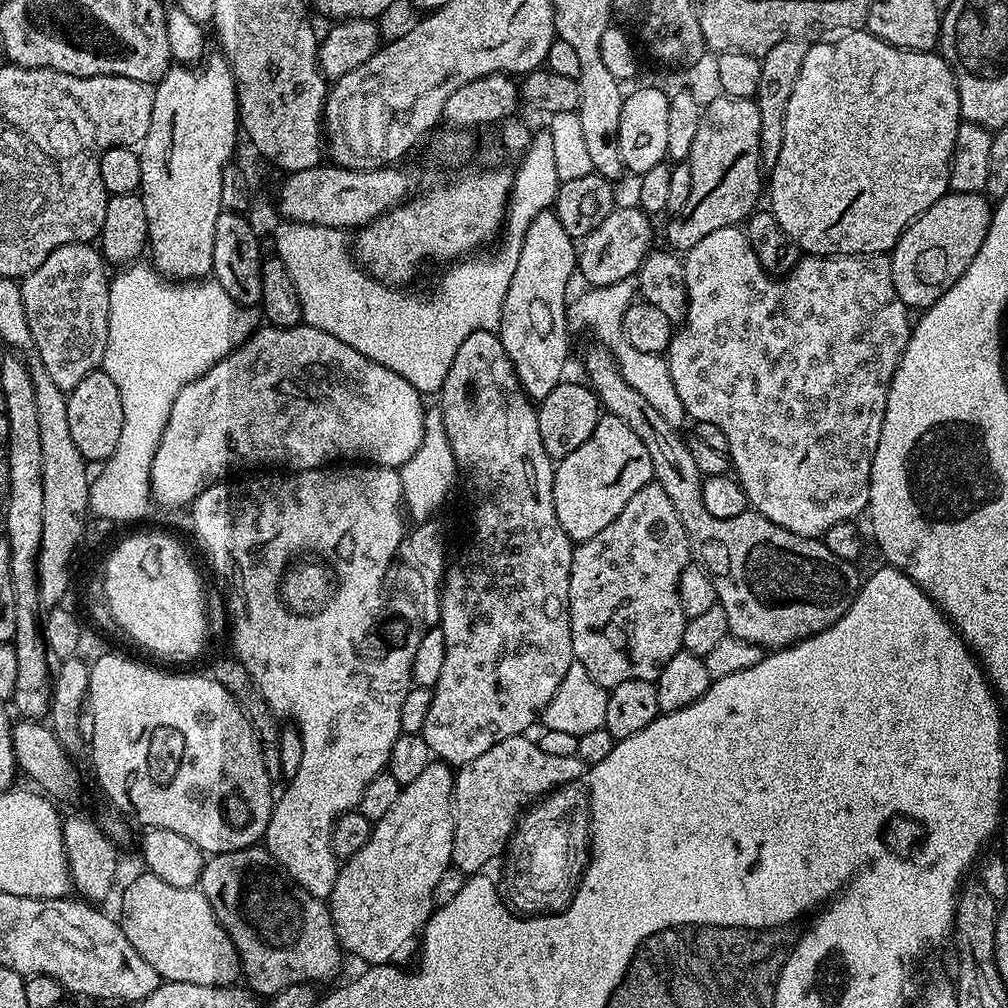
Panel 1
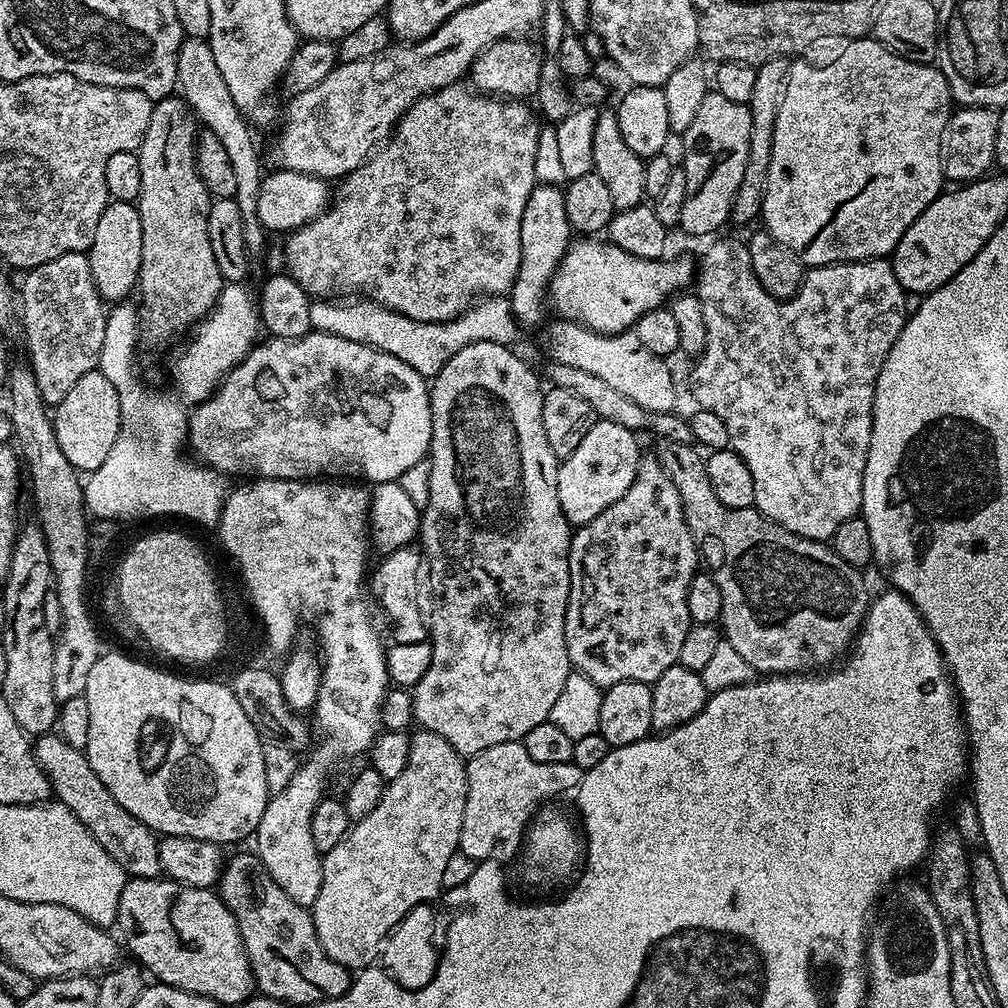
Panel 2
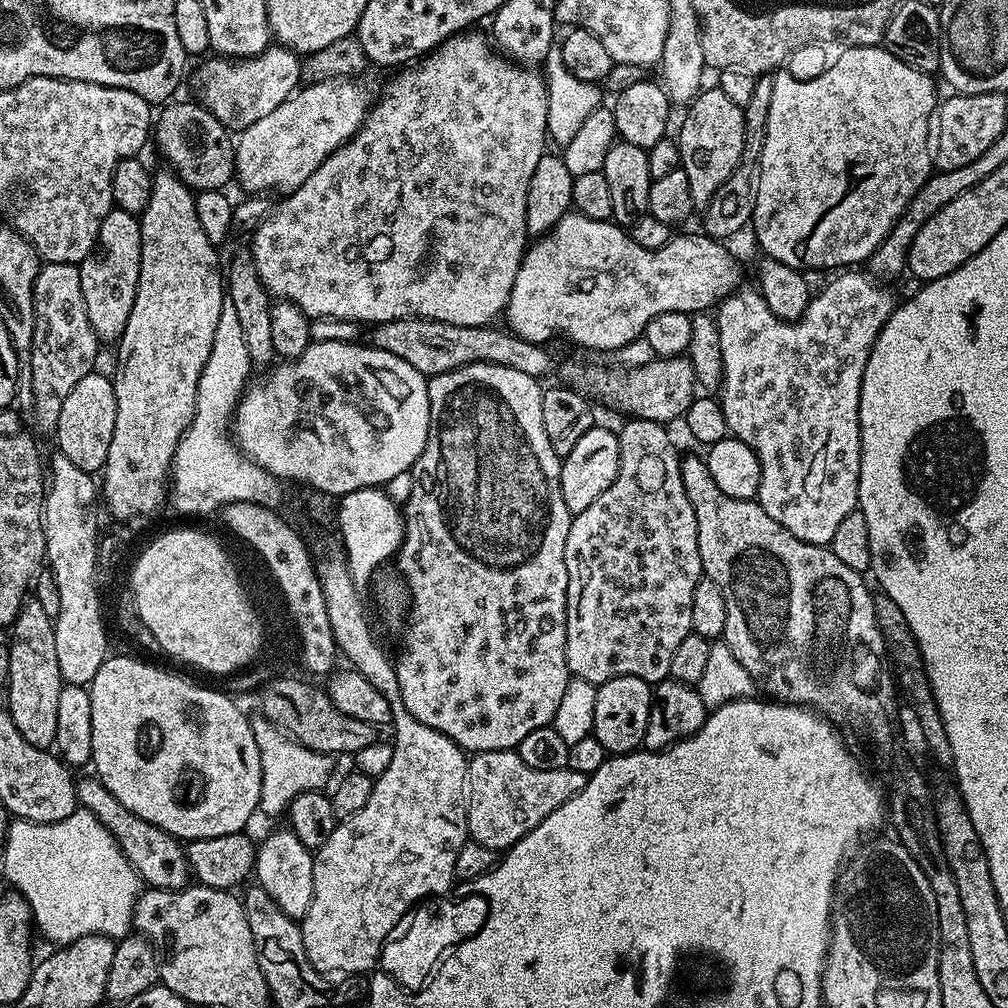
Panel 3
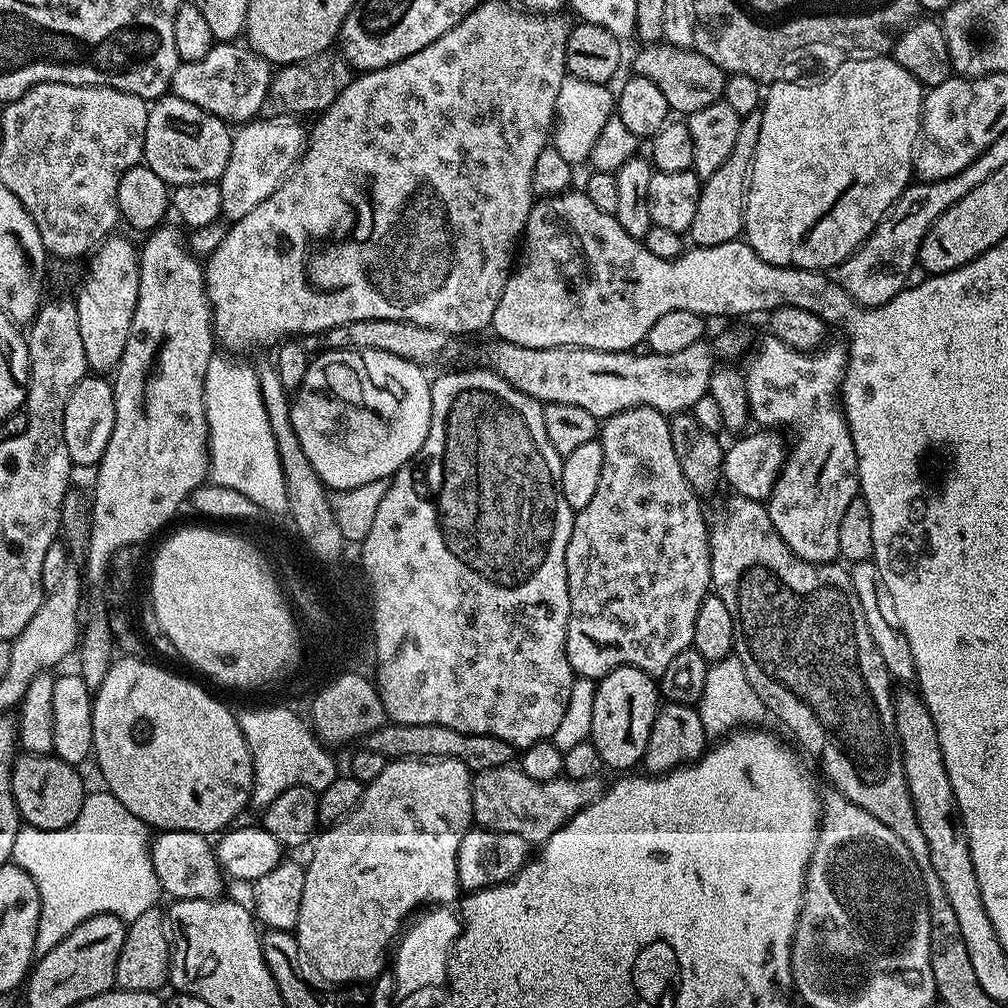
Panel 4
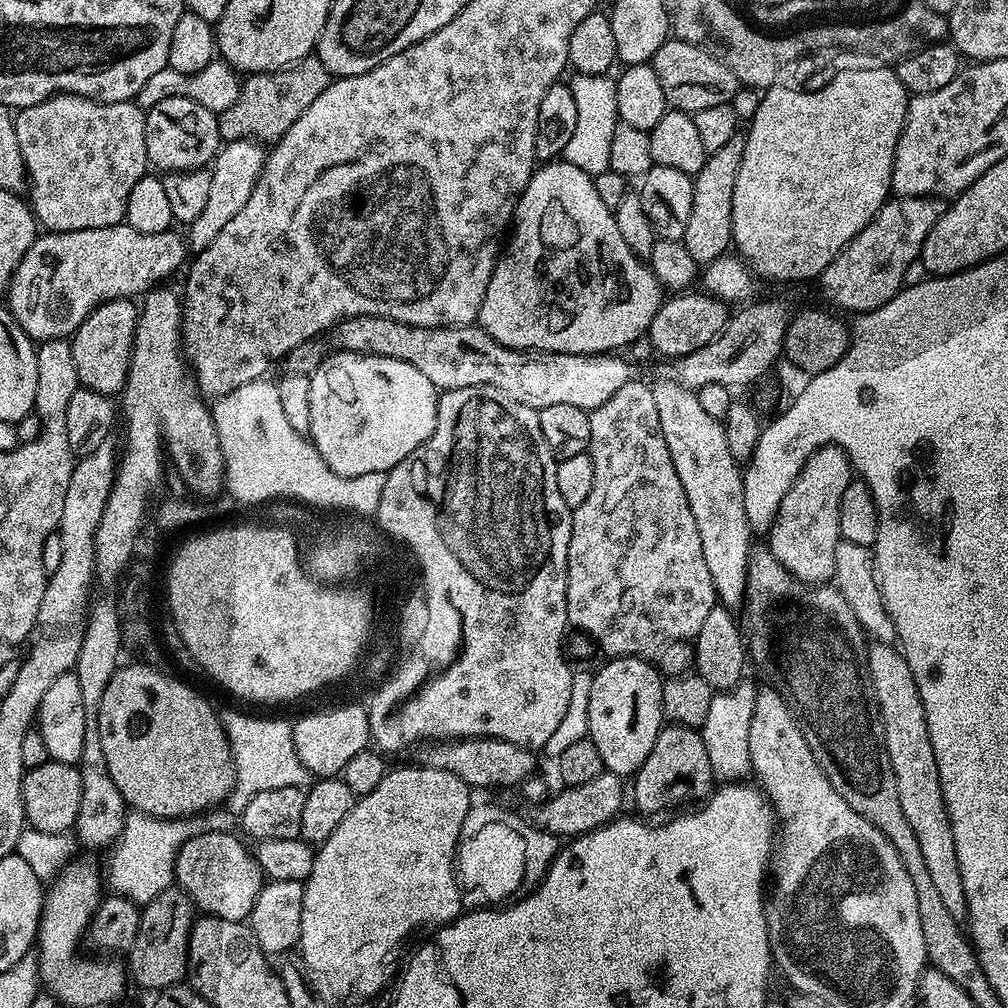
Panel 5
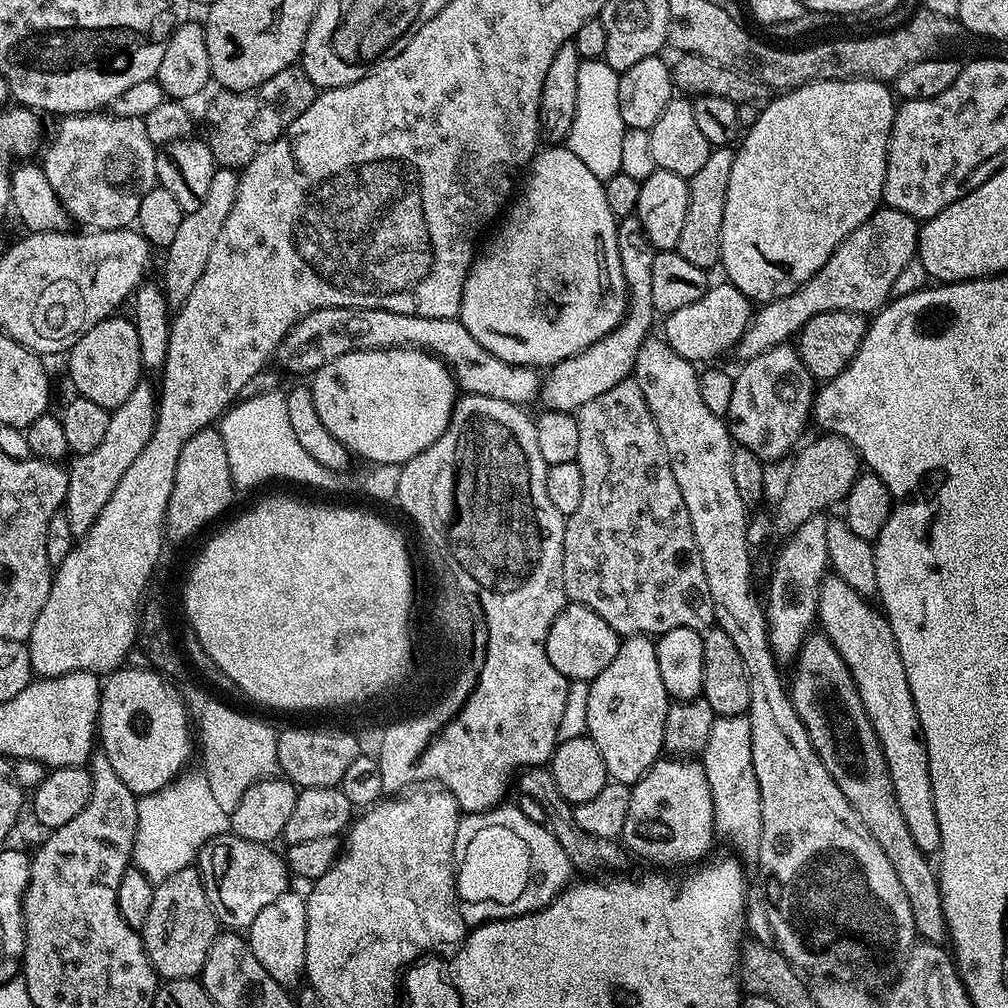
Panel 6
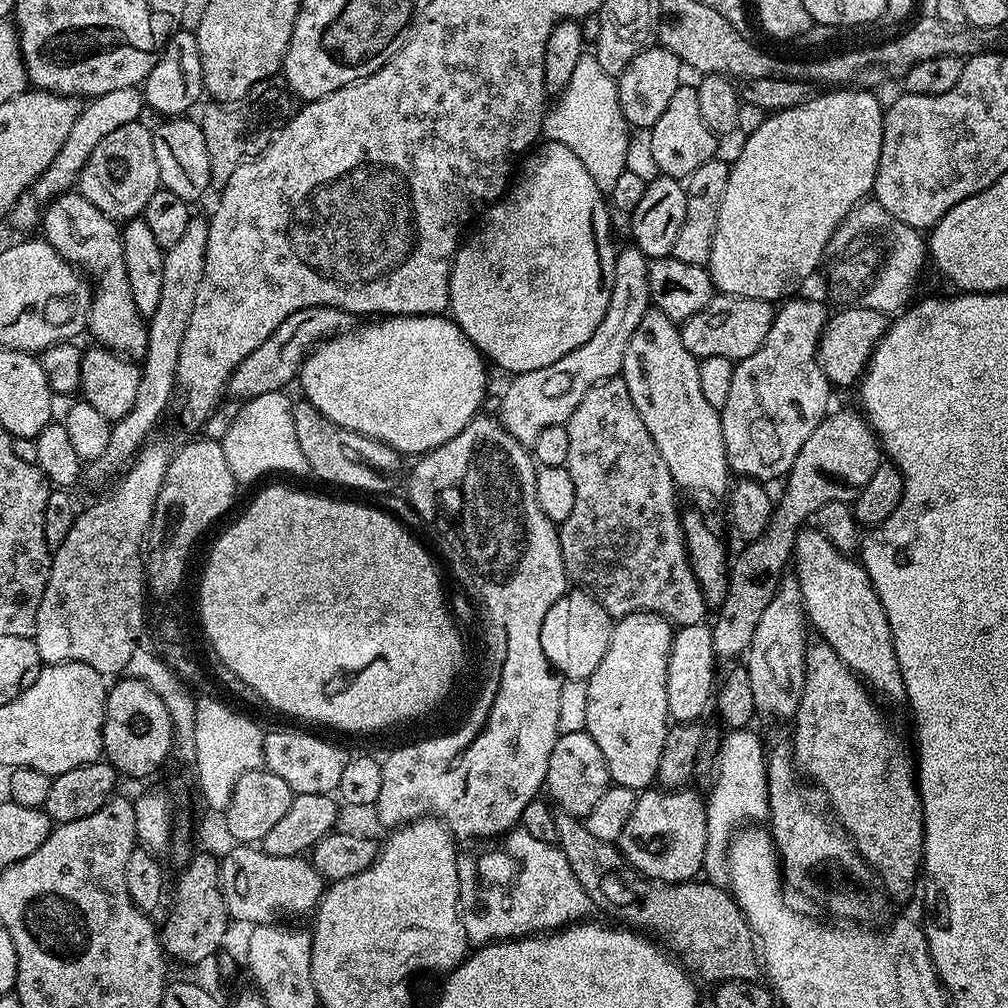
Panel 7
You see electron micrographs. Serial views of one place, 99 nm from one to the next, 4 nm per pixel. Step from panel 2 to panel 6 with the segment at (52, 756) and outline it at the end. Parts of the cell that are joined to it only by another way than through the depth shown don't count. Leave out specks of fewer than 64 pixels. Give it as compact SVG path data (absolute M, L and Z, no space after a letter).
M235 834L216 836L213 840L200 847L198 867L206 890L206 898L214 910L217 921L225 929L247 930L254 922L254 918L258 918L258 913L266 906L270 906L270 902L276 901L277 898L282 898L284 892L289 891L290 884L288 884L288 880L290 881L290 873L288 865L285 857L281 853L279 856L274 849L275 847L250 842L246 838Z

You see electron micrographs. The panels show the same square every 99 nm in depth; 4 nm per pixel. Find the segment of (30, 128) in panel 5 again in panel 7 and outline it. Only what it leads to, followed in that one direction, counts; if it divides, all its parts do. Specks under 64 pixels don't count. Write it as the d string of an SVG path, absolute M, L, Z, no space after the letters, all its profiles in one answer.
M140 123L123 124L114 130L114 134L106 134L102 142L90 154L86 166L80 171L78 191L83 194L102 214L106 214L117 222L127 222L139 217L144 211L146 202L150 202L151 196L162 187L158 174L158 162L154 158L154 142L152 141L152 129L142 126Z

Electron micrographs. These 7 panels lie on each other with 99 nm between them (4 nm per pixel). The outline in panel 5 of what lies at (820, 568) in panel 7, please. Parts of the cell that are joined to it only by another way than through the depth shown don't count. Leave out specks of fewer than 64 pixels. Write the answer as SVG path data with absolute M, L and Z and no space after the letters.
M878 643L868 648L868 673L882 718L886 754L890 754L890 766L894 766L894 782L898 782L898 802L902 802L902 814L906 814L918 838L922 858L930 869L930 878L946 910L950 910L956 920L967 921L966 890L962 890L962 870L958 870L954 830L950 830L950 814L942 798L938 762L934 759L934 746L930 746L926 710L922 710L922 698L918 694L914 674L910 674L910 666L899 647Z

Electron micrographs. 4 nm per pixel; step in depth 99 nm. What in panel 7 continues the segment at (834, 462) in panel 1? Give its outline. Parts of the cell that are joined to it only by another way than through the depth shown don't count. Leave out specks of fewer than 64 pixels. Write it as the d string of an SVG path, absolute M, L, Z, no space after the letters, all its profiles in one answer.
M785 575L770 606L766 606L766 611L762 613L746 653L746 667L750 674L750 687L754 693L757 713L764 715L765 712L780 720L787 716L788 719L795 717L804 689L804 659L810 643L807 631L809 629L806 627L800 586L795 575Z

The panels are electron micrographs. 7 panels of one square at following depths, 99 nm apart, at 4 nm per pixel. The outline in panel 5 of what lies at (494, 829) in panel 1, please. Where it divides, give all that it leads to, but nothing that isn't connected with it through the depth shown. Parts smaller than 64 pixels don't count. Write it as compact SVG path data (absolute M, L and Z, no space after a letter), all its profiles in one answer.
M607 770L600 772L598 778L590 778L590 782L582 782L571 786L561 787L561 792L549 795L543 804L535 805L535 827L543 828L557 838L575 838L583 836L585 832L592 832L604 824L617 819L624 808L626 800L625 777Z

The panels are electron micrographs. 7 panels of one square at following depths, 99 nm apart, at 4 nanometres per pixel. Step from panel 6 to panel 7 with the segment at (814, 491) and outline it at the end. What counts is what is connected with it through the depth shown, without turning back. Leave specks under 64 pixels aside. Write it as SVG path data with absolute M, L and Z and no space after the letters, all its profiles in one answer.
M829 411L824 421L816 427L814 434L806 438L794 466L788 471L788 489L784 497L774 504L772 520L768 529L757 540L747 541L740 553L735 553L728 569L728 593L718 606L716 624L711 625L712 641L717 657L724 662L732 662L735 656L743 657L754 638L754 630L762 619L766 606L779 590L780 581L792 560L792 545L796 543L796 533L804 519L815 517L823 504L830 502L855 501L857 490L864 488L874 470L882 463L880 438L872 431L872 425L859 411Z

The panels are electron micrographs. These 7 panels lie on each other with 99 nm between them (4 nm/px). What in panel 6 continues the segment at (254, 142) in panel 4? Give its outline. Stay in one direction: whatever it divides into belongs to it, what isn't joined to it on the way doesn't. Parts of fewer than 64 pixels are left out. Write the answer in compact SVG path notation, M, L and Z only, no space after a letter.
M217 167L210 178L210 187L206 198L202 198L202 206L198 210L187 213L182 218L182 226L178 226L174 242L163 253L164 280L162 289L168 300L168 307L172 310L180 309L190 298L190 290L194 290L202 270L206 270L206 261L210 259L210 250L214 250L214 242L218 238L226 217L230 215L230 206L234 206L234 198L238 194L239 175L233 169Z

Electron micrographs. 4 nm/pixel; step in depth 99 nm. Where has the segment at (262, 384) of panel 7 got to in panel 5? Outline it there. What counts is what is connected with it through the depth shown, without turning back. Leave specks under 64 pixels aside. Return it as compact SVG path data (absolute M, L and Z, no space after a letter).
M351 316L345 320L340 320L331 329L330 344L333 349L343 350L346 352L357 352L363 356L381 356L382 358L394 358L402 362L410 362L410 366L414 366L414 370L418 370L422 374L426 374L426 378L430 378L430 382L438 390L450 391L461 389L462 387L493 387L502 394L506 394L506 398L514 398L514 402L522 402L522 406L530 406L537 410L546 406L555 406L560 403L562 406L566 402L570 402L570 406L578 406L579 408L587 408L589 410L602 406L602 402L606 402L614 394L618 394L618 390L622 390L622 386L626 386L626 382L630 382L634 378L632 368L624 360L619 360L616 354L597 354L595 356L579 356L578 354L562 354L561 352L538 352L535 350L518 350L517 348L507 348L502 346L502 342L498 342L490 334L486 334L484 329L479 326L469 326L467 328L427 328L426 326L414 326L406 322L398 322L394 318L386 318L385 316Z

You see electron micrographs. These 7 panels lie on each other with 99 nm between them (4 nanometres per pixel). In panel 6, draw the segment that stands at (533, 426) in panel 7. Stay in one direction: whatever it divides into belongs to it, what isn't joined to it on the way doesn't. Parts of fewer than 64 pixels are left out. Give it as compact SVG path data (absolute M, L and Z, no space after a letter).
M635 214L623 217L617 223L616 241L622 274L628 283L628 310L622 322L614 326L610 334L606 334L586 350L547 369L538 400L539 403L544 403L543 407L549 412L575 413L576 409L586 406L590 398L598 398L598 394L606 394L606 390L618 386L618 382L629 379L636 370L638 350L653 331L652 319L657 319L658 313L650 287L650 273L658 250L652 245L650 238L646 238L646 230L642 230L642 222Z

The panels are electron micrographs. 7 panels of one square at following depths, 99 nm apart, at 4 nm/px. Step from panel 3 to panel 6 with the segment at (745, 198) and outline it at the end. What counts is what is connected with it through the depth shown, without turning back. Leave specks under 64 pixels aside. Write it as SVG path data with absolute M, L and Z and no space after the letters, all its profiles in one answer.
M728 146L713 147L710 158L688 180L688 205L686 206L686 222L682 225L682 235L678 238L675 251L687 258L690 263L705 270L715 269L720 263L720 247L722 246L722 214L726 214L726 190L730 186L730 170L734 170L735 151Z

